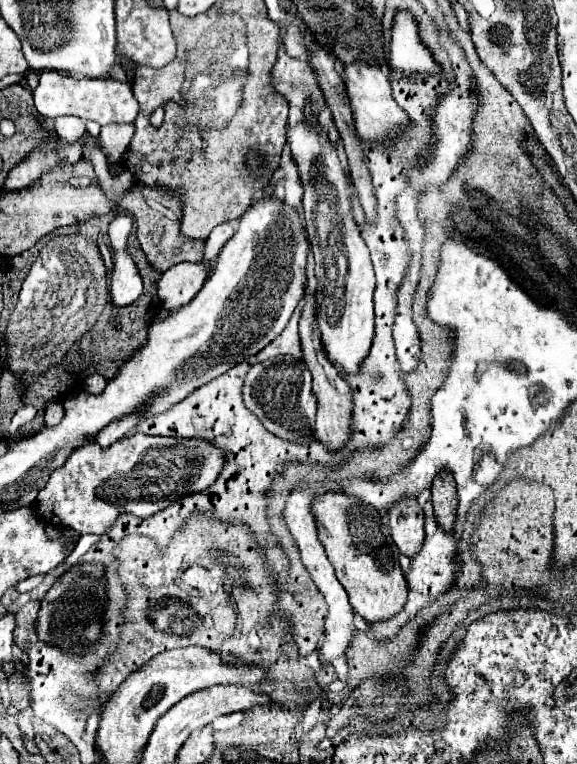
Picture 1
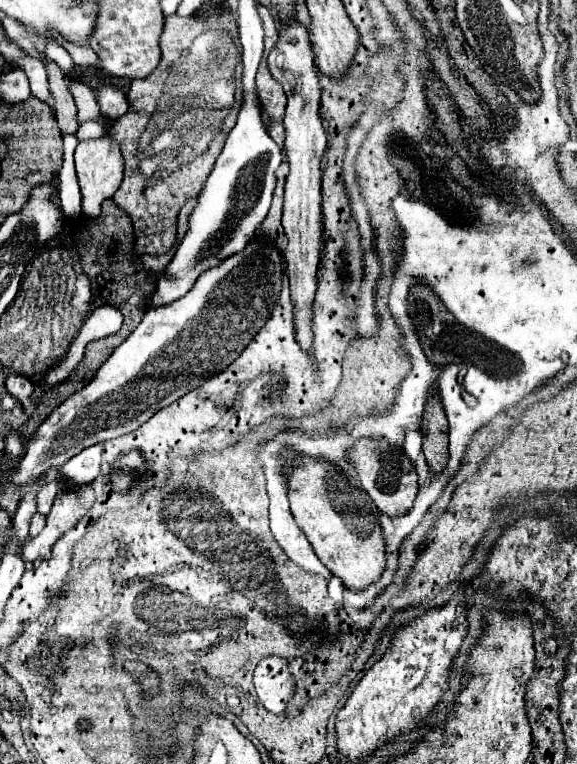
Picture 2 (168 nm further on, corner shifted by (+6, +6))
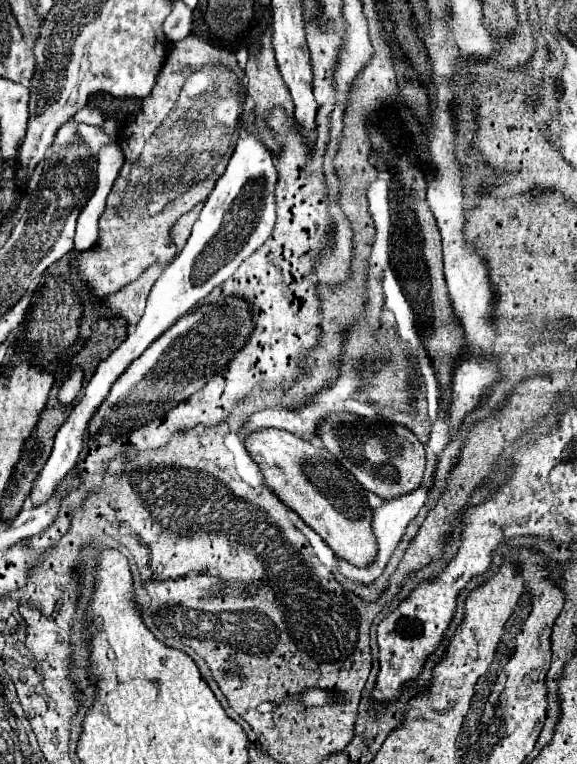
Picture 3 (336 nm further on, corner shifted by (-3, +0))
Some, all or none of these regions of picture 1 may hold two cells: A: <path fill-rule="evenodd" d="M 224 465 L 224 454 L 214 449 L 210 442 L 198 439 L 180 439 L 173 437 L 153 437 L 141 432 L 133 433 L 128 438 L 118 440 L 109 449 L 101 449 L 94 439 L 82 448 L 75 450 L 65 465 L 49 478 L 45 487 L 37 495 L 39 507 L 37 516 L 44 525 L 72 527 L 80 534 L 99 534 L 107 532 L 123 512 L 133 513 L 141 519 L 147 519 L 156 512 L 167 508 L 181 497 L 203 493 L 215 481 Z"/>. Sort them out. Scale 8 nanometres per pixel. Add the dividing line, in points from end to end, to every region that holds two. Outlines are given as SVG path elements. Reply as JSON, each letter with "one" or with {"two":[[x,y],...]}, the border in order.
{"A":"one"}

